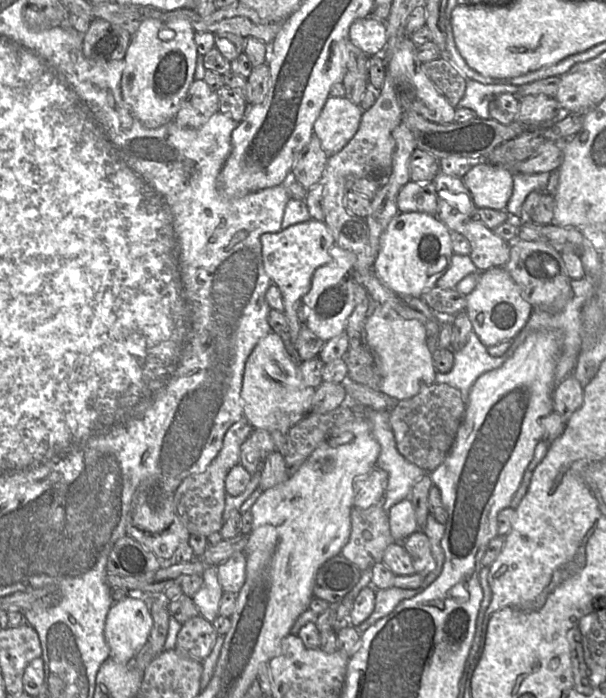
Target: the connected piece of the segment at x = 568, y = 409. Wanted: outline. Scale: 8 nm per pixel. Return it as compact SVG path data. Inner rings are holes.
M573 374L556 385L553 392L553 411L561 416L565 424L582 403L583 387Z

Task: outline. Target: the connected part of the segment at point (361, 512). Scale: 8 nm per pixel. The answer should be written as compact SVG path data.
M381 503L368 509L353 508L351 512L351 534L348 543L341 550L340 555L353 562L361 571L371 569L381 563L386 548L396 543L390 531L388 511Z

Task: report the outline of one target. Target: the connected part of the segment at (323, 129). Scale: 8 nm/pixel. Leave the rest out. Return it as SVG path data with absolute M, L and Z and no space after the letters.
M329 96L313 126L313 134L320 139L322 148L329 156L338 153L353 138L359 128L362 113L363 110L347 98Z

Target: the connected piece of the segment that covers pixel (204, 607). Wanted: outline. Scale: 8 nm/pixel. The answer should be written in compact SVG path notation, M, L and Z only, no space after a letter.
M214 566L207 567L201 576L203 584L192 599L200 616L213 622L218 617L219 604L224 591L218 581Z

